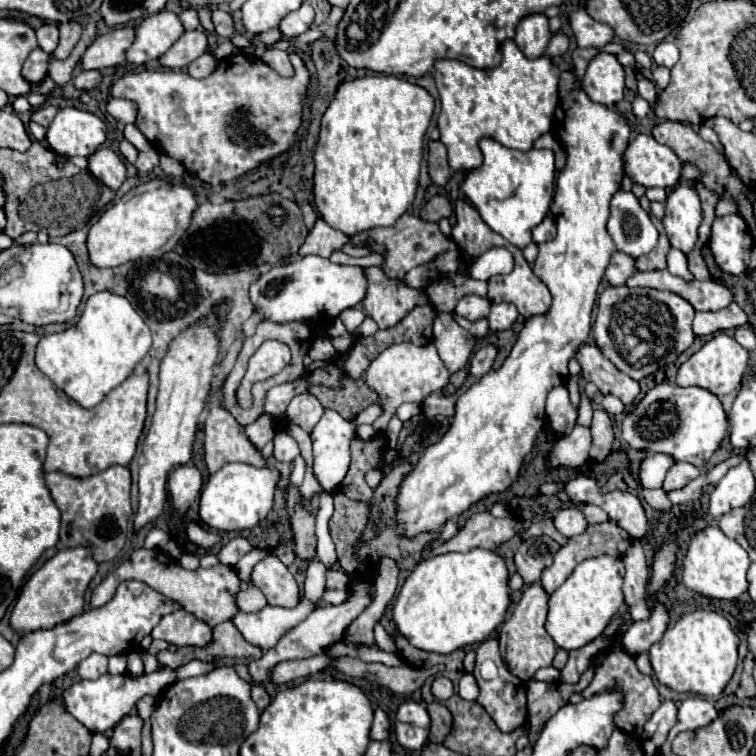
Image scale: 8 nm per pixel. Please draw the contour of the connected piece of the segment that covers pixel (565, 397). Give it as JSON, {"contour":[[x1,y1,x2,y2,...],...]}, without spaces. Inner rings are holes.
{"contour":[[555,386,547,394,547,420,551,428,563,436,567,436,577,420,577,410,569,402,569,392,567,386]]}

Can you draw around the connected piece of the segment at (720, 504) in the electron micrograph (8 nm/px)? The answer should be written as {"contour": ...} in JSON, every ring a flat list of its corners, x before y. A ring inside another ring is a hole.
{"contour":[[743,458,737,466,731,466,729,472,719,480,719,484,709,496,707,510,711,516,719,518,729,510,747,504,753,492,755,492,755,478,747,458]]}

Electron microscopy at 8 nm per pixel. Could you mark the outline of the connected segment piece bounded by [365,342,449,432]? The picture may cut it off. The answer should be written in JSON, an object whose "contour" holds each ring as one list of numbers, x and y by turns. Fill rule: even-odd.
{"contour":[[401,342,389,346,385,352,381,352,365,372,365,382,383,398,383,416,373,424,377,432,383,432,387,428,389,418,395,414,397,406,403,402,423,402,425,396,439,392,449,382,449,370,441,362,437,348,433,344,415,346,411,342]]}

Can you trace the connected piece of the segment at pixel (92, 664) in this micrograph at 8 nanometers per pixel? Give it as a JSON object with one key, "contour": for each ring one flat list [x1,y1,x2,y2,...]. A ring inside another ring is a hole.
{"contour":[[91,654,89,658,79,662,77,672,83,680,97,680,99,676,103,676,107,672,107,656]]}

